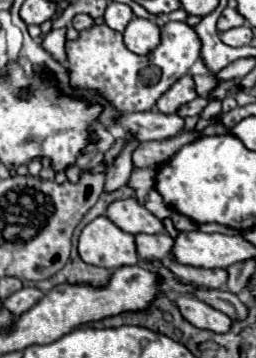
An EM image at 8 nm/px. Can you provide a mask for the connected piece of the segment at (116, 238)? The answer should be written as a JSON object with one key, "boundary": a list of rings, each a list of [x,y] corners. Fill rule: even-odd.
{"boundary":[[[95,217],[79,235],[79,255],[85,263],[117,269],[123,265],[137,265],[137,249],[131,233],[123,233],[107,217]]]}

